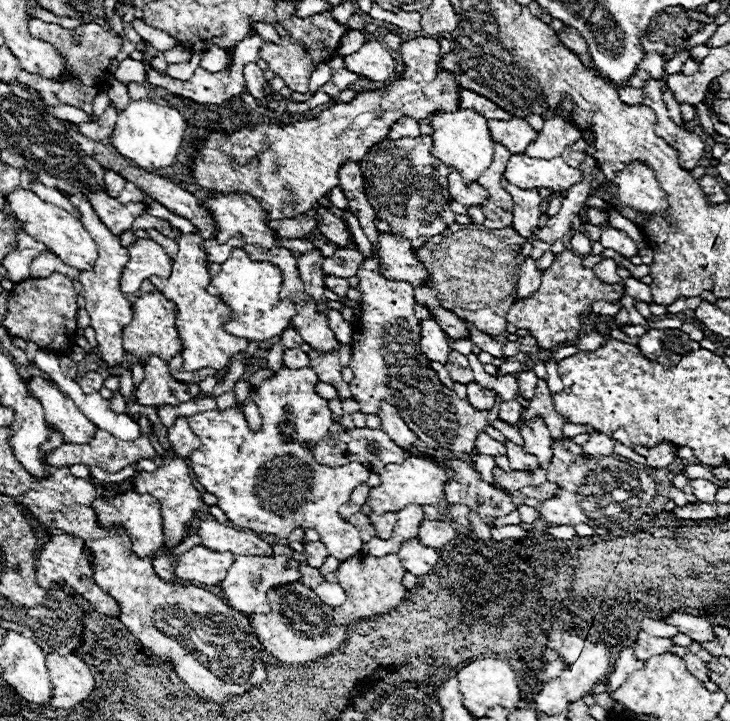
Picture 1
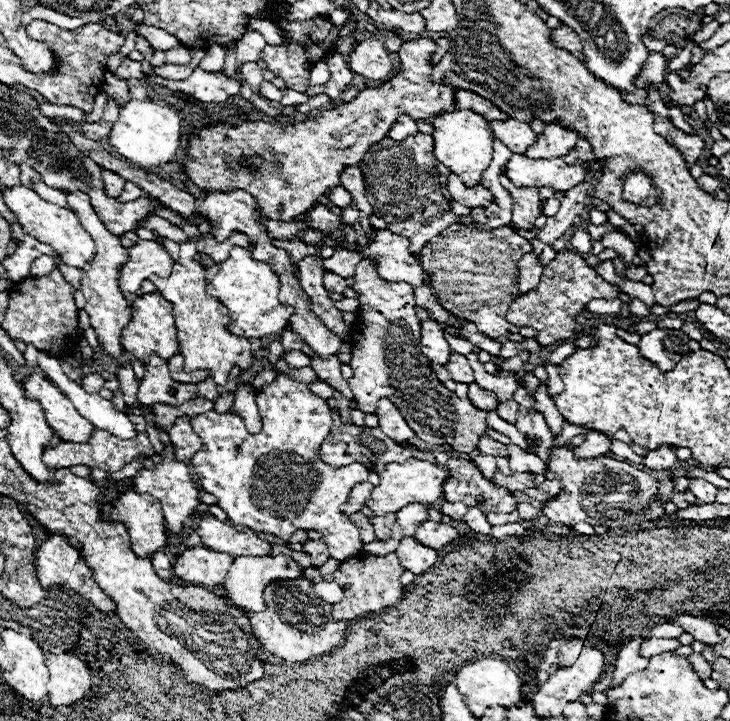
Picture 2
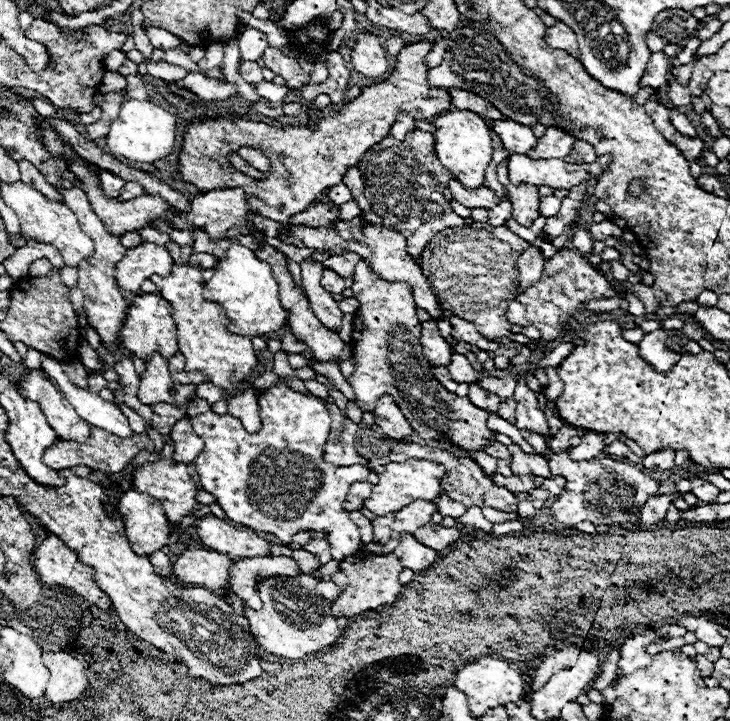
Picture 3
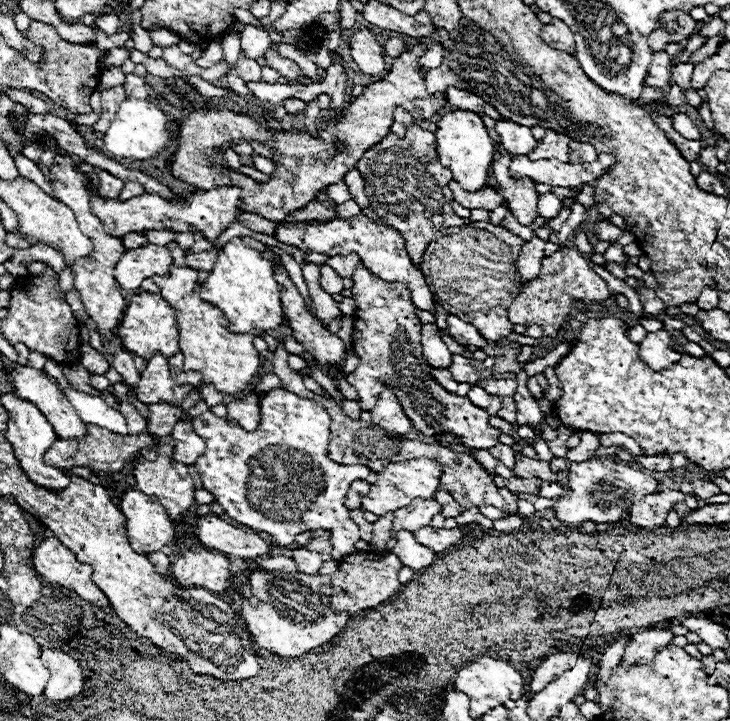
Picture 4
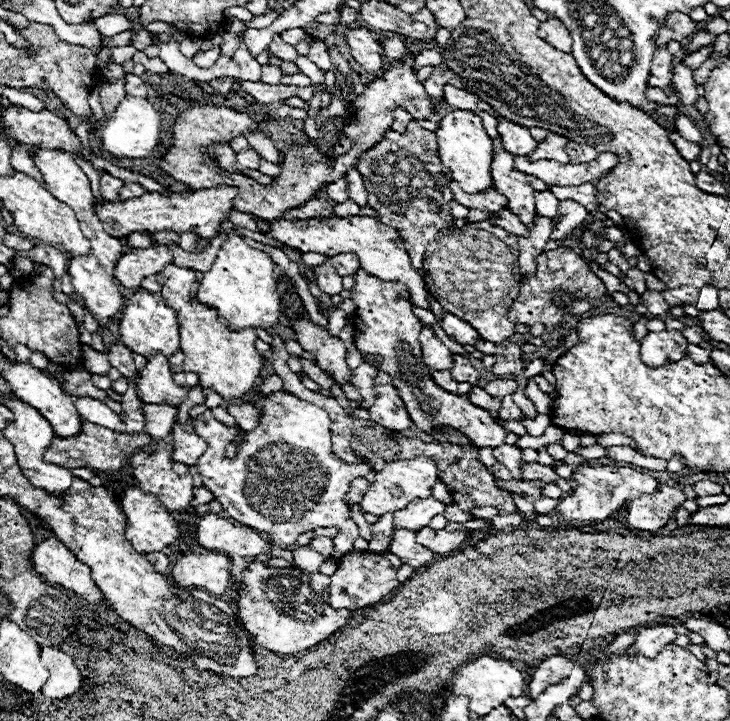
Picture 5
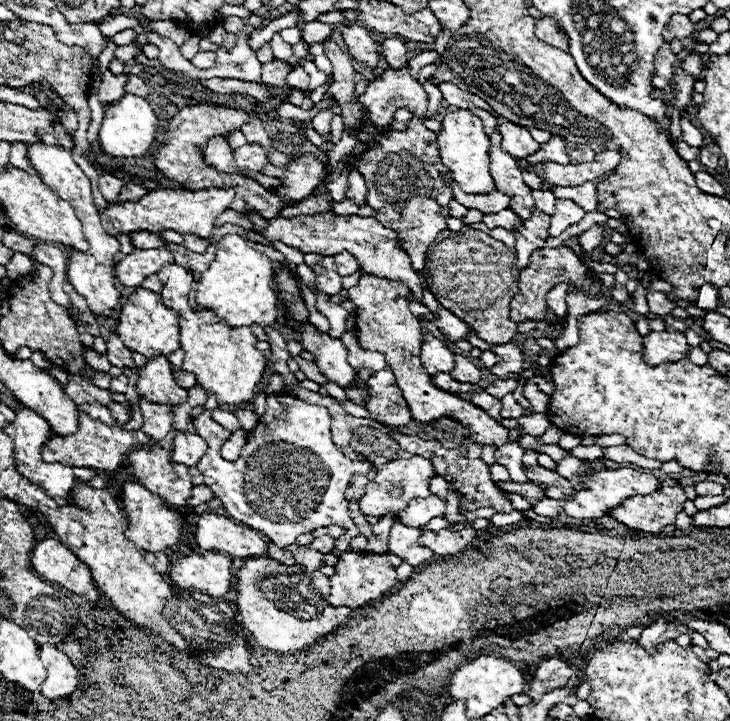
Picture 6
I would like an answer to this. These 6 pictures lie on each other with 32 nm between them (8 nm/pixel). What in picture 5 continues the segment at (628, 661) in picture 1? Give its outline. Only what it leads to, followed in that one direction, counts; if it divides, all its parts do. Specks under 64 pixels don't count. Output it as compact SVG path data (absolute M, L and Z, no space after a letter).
M658 622L656 626L650 626L650 628L642 628L640 634L636 636L636 642L632 644L632 650L640 650L644 652L644 656L652 656L658 652L660 646L672 642L678 634L674 632L674 626L672 624L662 624Z

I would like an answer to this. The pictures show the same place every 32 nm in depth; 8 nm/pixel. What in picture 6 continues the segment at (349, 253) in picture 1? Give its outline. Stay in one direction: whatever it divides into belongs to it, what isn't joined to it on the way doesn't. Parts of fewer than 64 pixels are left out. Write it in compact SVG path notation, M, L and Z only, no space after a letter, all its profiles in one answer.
M348 252L336 254L336 256L334 256L334 262L336 262L336 272L338 272L340 276L350 276L350 274L354 274L354 272L360 268L358 262L354 260L354 256L348 254Z

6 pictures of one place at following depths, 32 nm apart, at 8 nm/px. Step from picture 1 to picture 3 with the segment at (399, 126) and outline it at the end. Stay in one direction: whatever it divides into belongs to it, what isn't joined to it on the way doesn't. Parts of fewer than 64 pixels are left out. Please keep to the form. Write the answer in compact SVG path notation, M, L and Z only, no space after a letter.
M400 112L400 114L396 114L396 120L394 120L394 124L392 124L390 134L392 134L394 138L402 140L412 128L414 128L414 118L412 118L408 112Z

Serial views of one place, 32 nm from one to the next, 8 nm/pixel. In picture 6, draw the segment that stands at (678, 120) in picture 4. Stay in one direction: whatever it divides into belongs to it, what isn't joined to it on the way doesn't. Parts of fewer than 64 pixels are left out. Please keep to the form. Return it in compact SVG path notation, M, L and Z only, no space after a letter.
M682 118L679 125L682 131L682 140L684 142L688 142L690 146L699 148L704 145L703 135L700 130L693 126L686 118Z

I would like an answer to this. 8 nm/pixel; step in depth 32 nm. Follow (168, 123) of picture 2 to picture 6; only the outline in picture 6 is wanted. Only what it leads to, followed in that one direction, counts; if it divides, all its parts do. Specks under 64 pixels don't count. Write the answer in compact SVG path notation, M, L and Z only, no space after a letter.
M126 92L116 104L102 106L102 110L104 110L104 120L98 130L98 142L104 154L110 154L114 158L138 158L152 148L154 134L158 128L158 118L152 106L144 98Z

